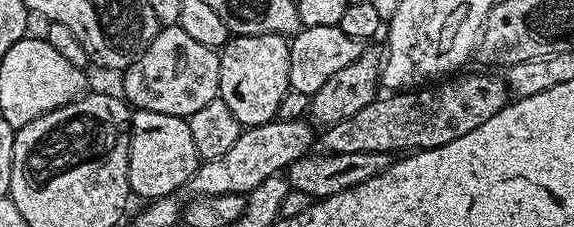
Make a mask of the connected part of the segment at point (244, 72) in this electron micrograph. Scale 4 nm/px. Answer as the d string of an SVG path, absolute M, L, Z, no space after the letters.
M272 33L233 36L230 42L221 48L218 60L220 61L218 94L224 101L224 105L228 105L228 109L232 109L232 117L236 117L236 121L242 124L243 128L271 123L278 114L280 101L284 101L286 92L291 90L288 77L290 44L287 36L273 35Z

